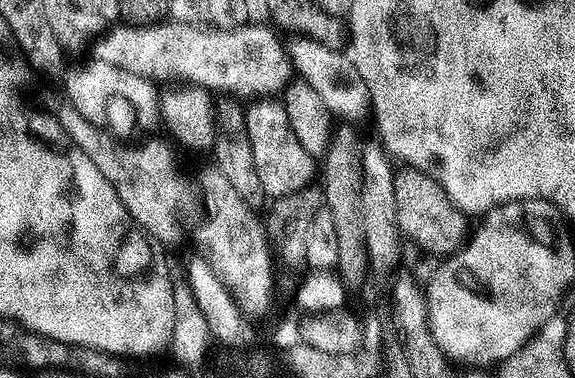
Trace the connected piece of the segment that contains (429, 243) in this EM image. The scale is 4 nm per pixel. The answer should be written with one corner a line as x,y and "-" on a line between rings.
400,167
395,173
393,195
397,197
397,222
400,233
407,236
420,249
420,253
446,258
459,251
469,236
468,217
445,194
433,178
421,170

